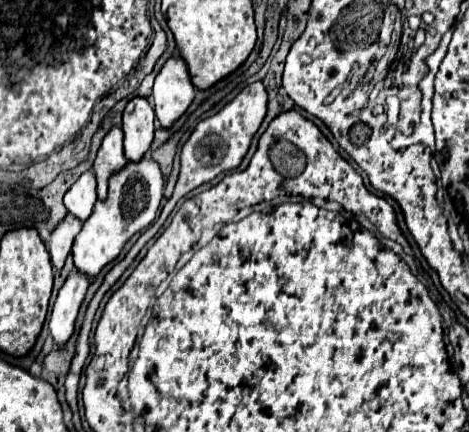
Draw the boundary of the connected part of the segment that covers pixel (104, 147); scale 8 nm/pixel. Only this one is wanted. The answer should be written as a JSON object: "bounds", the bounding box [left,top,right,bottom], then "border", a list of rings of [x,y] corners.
{"bounds":[93,125,127,199],"border":[[[115,125],[105,135],[105,139],[103,139],[103,143],[97,151],[95,163],[93,163],[93,171],[95,171],[95,177],[97,177],[97,197],[99,199],[107,197],[109,175],[115,169],[121,169],[125,163],[127,163],[127,157],[123,153],[123,131],[121,131],[121,127]]]}

